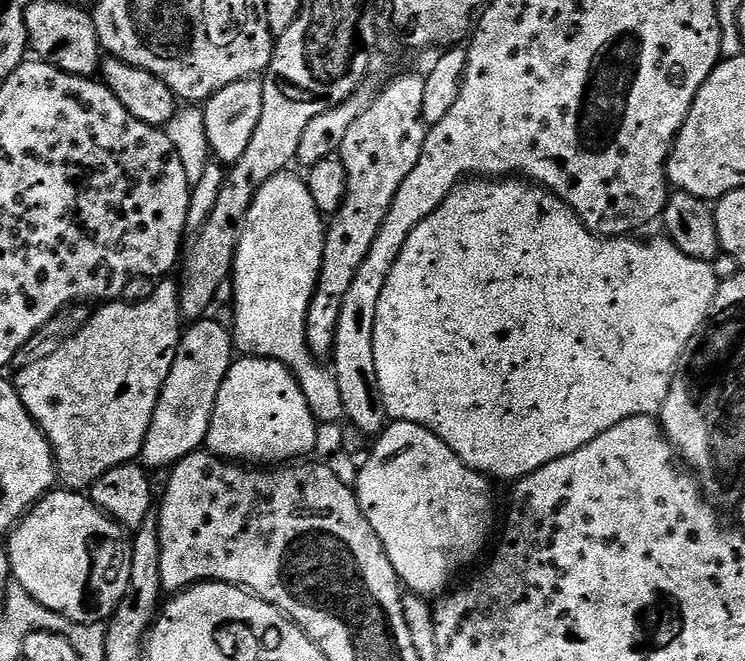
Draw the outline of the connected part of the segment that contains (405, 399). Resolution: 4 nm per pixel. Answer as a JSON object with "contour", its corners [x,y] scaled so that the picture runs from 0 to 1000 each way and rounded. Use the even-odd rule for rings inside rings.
{"contour":[[[634,269],[627,275],[617,277],[599,300],[599,306],[593,306],[593,312],[588,312],[588,318],[583,318],[583,324],[577,324],[577,330],[568,333],[553,349],[550,360],[545,360],[545,372],[540,372],[540,384],[534,384],[534,396],[529,396],[529,408],[523,415],[523,421],[518,421],[513,451],[507,451],[507,481],[502,487],[502,554],[507,554],[507,584],[513,590],[515,619],[519,620],[522,631],[528,637],[556,638],[561,644],[577,651],[584,660],[593,663],[593,669],[599,669],[599,675],[604,675],[604,681],[609,681],[609,687],[615,687],[615,693],[620,693],[620,699],[626,705],[631,705],[638,714],[646,714],[666,729],[670,726],[682,726],[681,729],[699,726],[717,711],[722,711],[760,687],[770,687],[770,681],[797,669],[797,663],[803,663],[803,657],[813,657],[813,651],[819,651],[819,644],[830,644],[830,638],[840,638],[840,632],[879,631],[894,608],[897,592],[902,582],[902,570],[907,567],[909,555],[919,537],[921,528],[936,513],[937,504],[949,486],[950,470],[956,467],[956,458],[961,449],[964,425],[954,399],[915,384],[915,378],[910,378],[910,372],[905,372],[902,365],[895,360],[887,360],[887,363],[848,362],[854,360],[799,357],[774,330],[773,319],[760,306],[754,306],[754,300],[749,300],[734,284],[726,284],[723,278],[710,275],[703,269]]]}

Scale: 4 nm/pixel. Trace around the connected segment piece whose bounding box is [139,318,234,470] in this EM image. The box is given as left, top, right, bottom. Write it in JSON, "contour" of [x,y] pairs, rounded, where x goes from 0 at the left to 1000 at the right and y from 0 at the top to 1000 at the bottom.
{"contour":[[[275,481],[262,486],[258,496],[246,504],[242,520],[236,526],[234,554],[223,572],[223,578],[215,592],[215,601],[207,620],[207,632],[201,638],[201,651],[193,664],[193,679],[187,687],[192,707],[199,711],[204,708],[230,710],[236,697],[246,690],[252,690],[256,684],[264,682],[279,664],[279,646],[282,632],[287,620],[287,608],[293,602],[293,590],[303,572],[314,543],[314,522],[310,501],[305,495],[299,496],[293,486],[286,481]]]}

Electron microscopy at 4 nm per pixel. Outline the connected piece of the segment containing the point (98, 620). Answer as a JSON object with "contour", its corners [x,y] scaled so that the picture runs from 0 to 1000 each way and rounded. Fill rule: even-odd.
{"contour":[[[111,743],[64,744],[9,806],[8,817],[15,876],[27,884],[46,911],[56,911],[62,923],[72,923],[72,929],[83,929],[83,935],[94,935],[106,944],[140,944],[149,938],[158,911],[164,911],[164,899],[169,899],[169,885],[174,882],[174,817],[168,800]]]}

